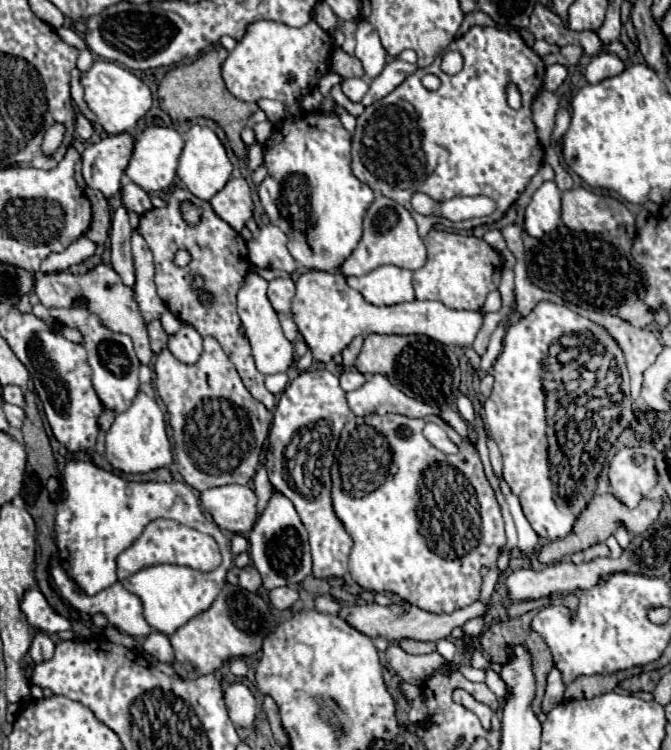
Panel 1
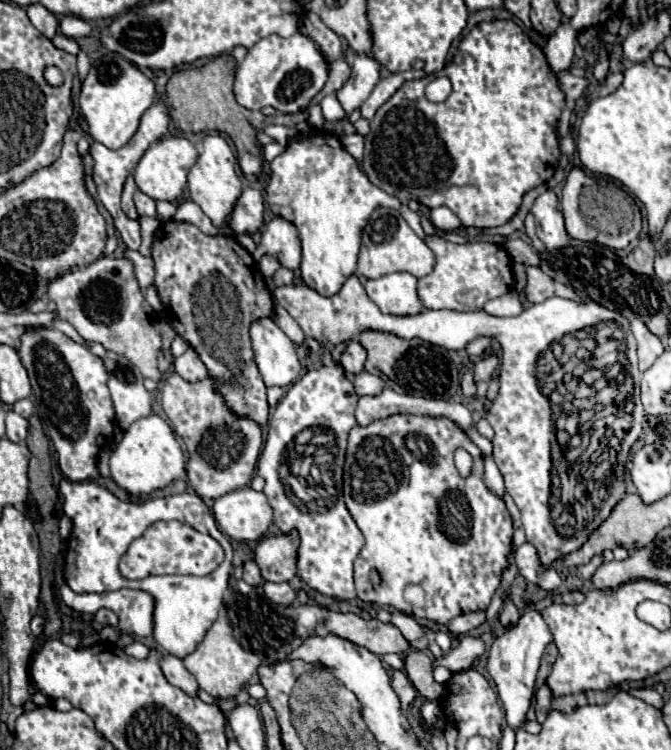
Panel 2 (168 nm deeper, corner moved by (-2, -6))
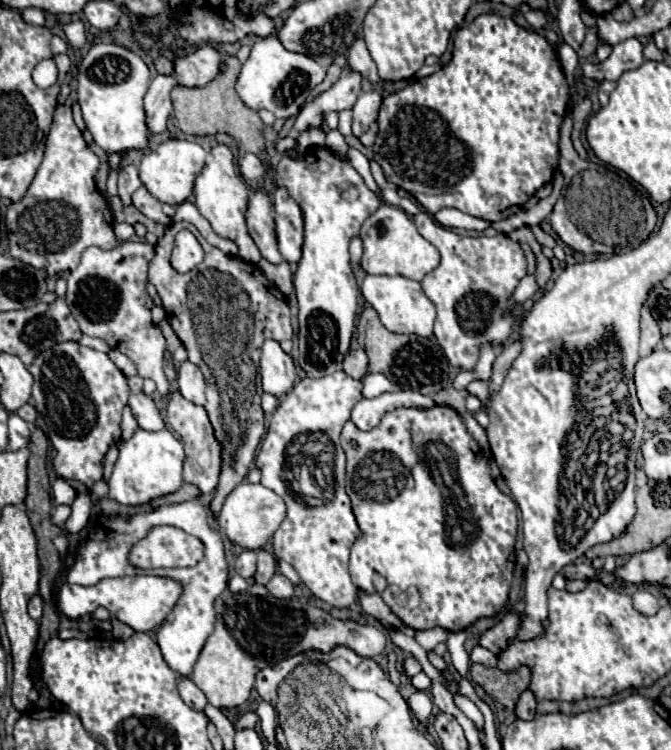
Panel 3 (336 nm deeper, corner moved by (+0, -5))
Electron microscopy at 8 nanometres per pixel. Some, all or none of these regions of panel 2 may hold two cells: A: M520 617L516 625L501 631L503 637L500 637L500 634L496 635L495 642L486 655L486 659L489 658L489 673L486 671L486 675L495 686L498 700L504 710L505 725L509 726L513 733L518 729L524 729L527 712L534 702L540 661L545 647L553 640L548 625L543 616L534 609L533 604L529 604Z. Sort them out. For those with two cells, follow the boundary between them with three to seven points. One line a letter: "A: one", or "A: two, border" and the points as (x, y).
A: one

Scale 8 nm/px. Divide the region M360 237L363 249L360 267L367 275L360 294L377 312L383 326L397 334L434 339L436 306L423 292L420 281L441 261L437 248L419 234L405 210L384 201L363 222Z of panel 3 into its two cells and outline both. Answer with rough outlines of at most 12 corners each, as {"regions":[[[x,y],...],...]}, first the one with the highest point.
{"regions":[[[384,201],[363,222],[366,275],[421,281],[441,261]],[[367,275],[360,294],[397,334],[434,339],[420,281]]]}

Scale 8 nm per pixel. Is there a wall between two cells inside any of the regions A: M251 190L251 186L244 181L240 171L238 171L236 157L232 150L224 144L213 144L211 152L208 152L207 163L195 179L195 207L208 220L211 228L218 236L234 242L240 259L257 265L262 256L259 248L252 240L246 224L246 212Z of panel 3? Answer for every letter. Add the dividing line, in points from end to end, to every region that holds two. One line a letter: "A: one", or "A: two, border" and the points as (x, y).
A: one

